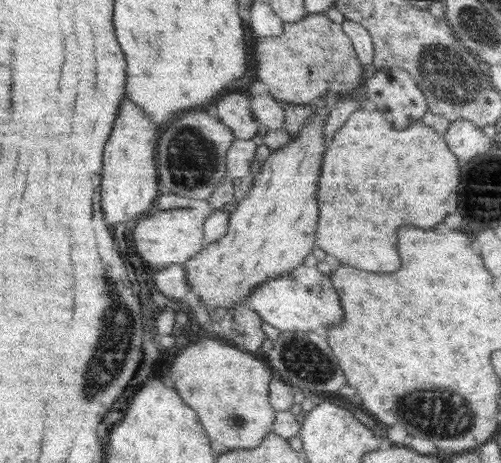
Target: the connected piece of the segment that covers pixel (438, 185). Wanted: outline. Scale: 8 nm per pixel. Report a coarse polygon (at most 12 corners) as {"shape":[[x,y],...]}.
{"shape":[[357,110],[325,154],[317,244],[398,272],[402,226],[458,210],[421,120]]}

